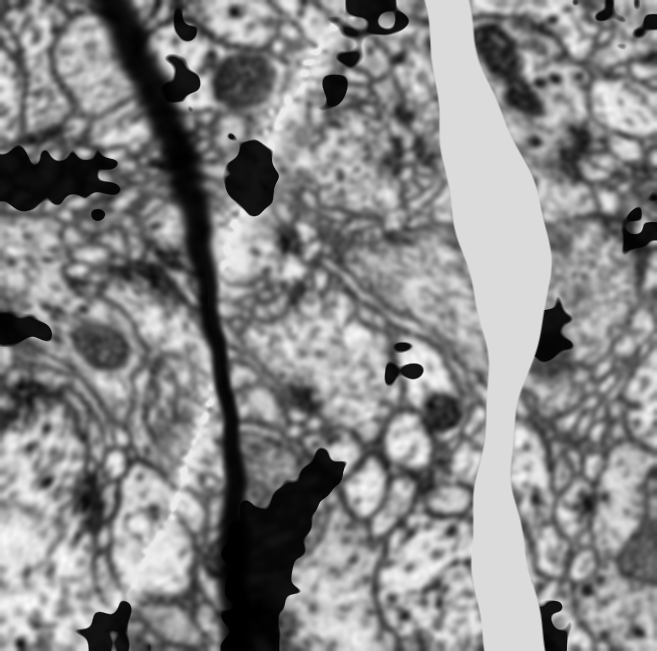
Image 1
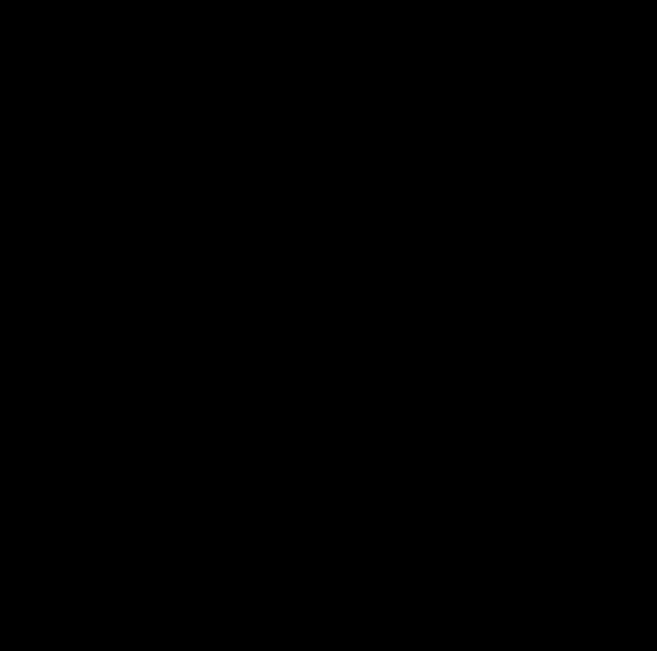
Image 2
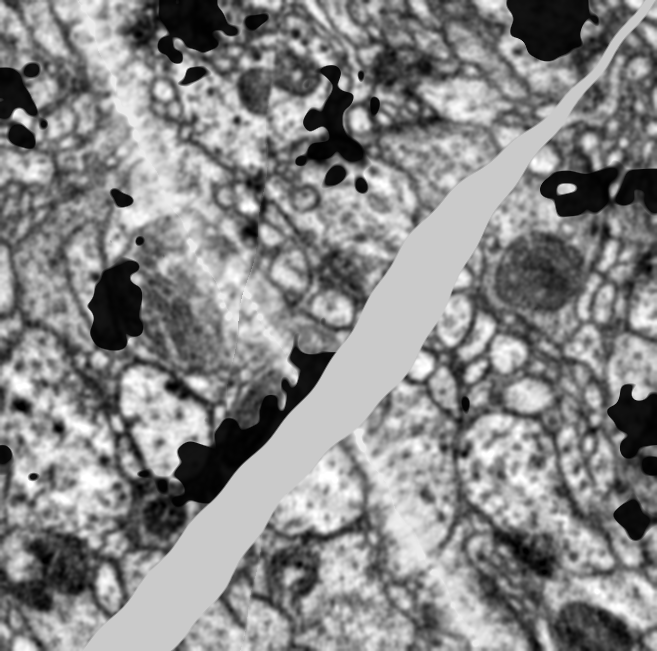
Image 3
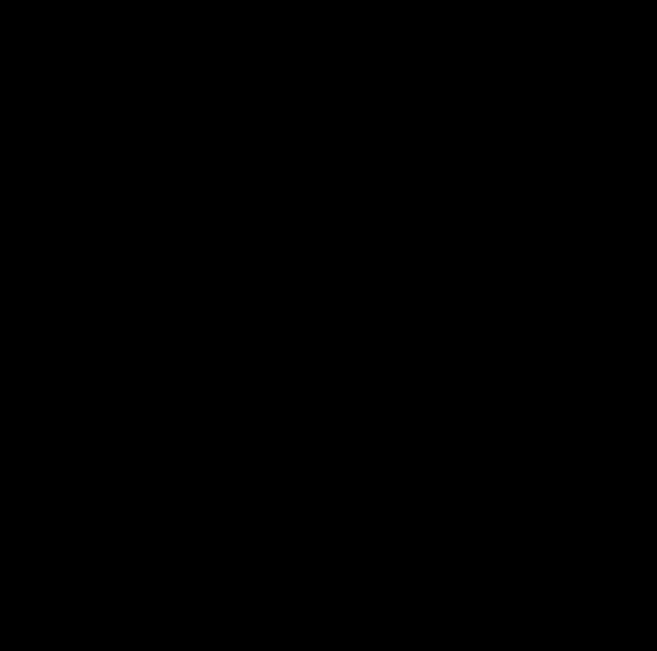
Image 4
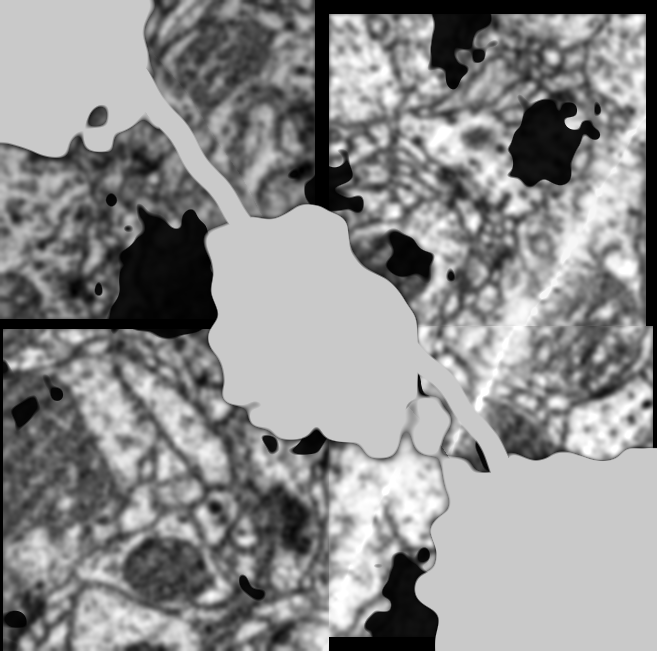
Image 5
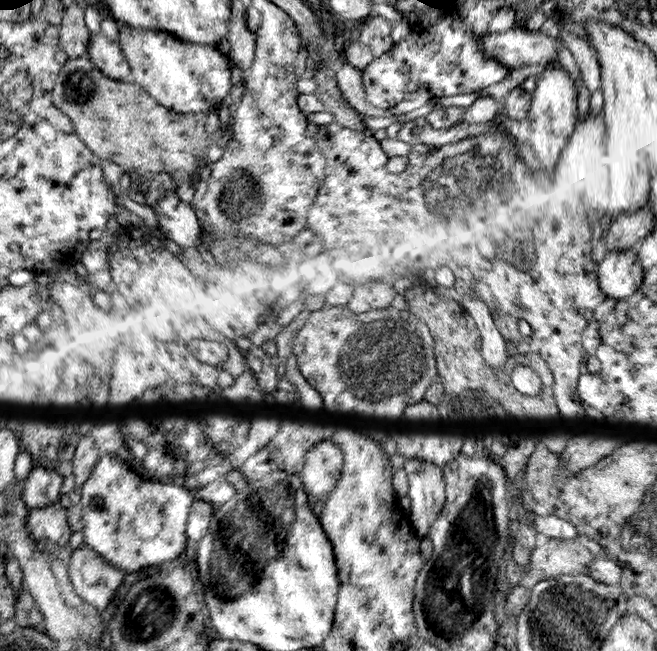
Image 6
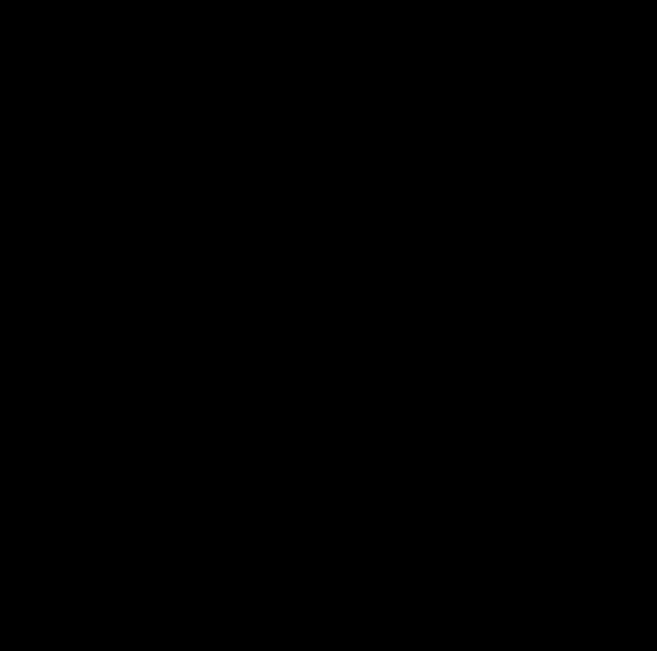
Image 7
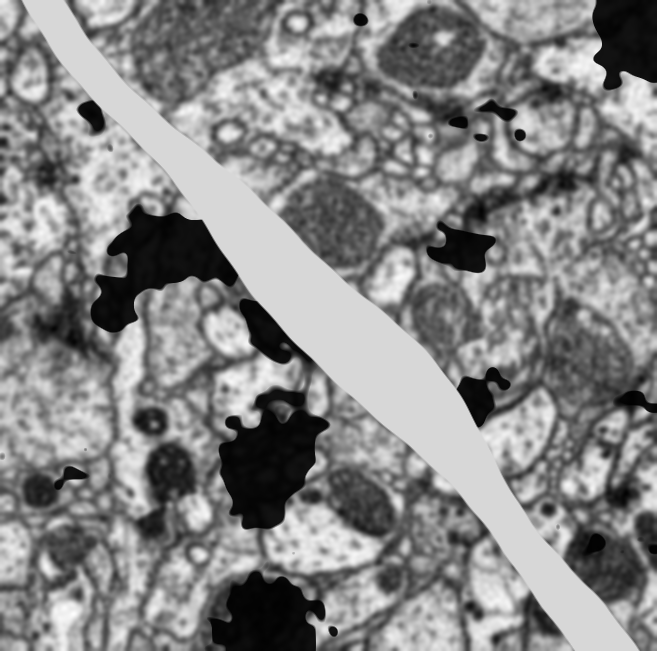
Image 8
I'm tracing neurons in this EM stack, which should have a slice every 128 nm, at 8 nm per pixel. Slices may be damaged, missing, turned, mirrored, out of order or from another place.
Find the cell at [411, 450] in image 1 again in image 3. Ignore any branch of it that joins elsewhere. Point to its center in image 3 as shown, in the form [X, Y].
[455, 312]

